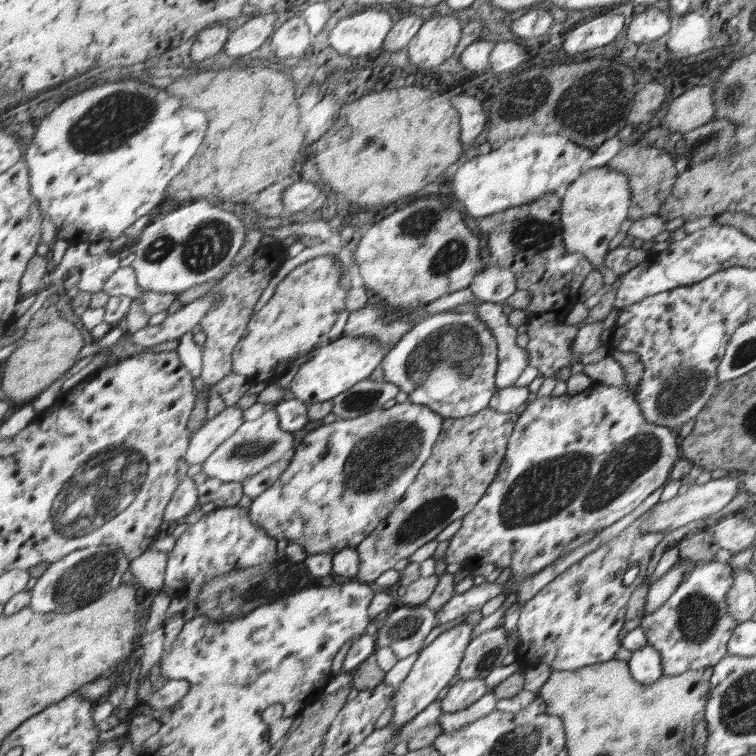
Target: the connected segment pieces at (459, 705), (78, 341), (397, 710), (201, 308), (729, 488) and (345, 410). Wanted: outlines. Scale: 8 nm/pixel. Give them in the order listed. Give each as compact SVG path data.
M484 678L459 680L448 690L444 699L440 700L442 711L444 714L448 714L466 710L468 706L474 704L489 691Z
M54 303L50 307L42 307L28 324L26 334L16 342L12 356L6 360L2 390L18 405L33 401L78 364L86 344L84 329L66 320Z
M457 621L436 631L430 637L428 643L414 661L406 680L398 688L395 688L394 717L389 723L390 728L399 730L401 726L406 726L408 722L414 721L416 716L423 713L428 705L437 699L442 688L448 686L448 682L459 670L463 654L473 639L472 632L474 632L474 625Z
M201 297L196 301L186 303L176 313L168 316L164 322L159 325L147 326L138 332L130 333L126 342L133 342L136 345L145 347L158 346L164 342L172 342L182 338L187 332L202 320L206 315L210 305L219 297Z
M716 474L714 477L702 485L690 485L686 494L682 496L676 496L668 502L659 502L656 504L657 508L652 510L650 518L642 524L640 531L642 533L648 533L648 531L660 531L660 532L670 532L675 528L680 528L693 520L698 520L698 518L704 519L710 514L715 512L720 512L726 505L728 505L738 493L738 486L740 486L740 481L732 475Z
M364 379L331 398L332 412L340 419L358 418L370 411L382 409L382 406L396 398L400 387L388 381L374 382Z

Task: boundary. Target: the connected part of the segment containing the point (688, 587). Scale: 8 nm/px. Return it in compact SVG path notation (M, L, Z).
M714 559L708 560L708 562L698 560L694 570L688 572L687 578L684 578L684 582L680 582L679 588L672 593L670 600L662 608L652 614L642 614L640 627L644 630L648 645L655 647L662 655L664 675L676 676L690 670L712 668L723 660L723 657L726 656L728 640L730 640L734 628L739 624L730 613L727 599L727 594L731 592L734 585L734 571L727 562L719 562Z

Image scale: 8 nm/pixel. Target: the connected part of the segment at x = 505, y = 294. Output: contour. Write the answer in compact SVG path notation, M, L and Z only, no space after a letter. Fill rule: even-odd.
M489 265L474 279L470 290L478 300L504 304L517 292L515 275L510 269Z

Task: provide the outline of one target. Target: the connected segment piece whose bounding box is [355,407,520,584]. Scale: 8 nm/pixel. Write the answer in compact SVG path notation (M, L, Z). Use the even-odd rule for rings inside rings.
M487 407L468 417L444 418L444 434L436 442L436 454L428 457L428 466L424 466L420 478L416 477L416 486L408 490L408 498L395 507L396 514L364 546L355 546L360 558L356 580L372 584L382 572L394 568L398 560L414 556L427 542L440 538L452 522L460 522L479 505L506 459L519 416L517 411L498 412Z

